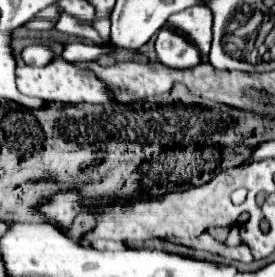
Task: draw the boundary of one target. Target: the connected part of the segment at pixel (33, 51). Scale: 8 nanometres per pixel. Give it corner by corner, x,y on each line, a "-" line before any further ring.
28,45
22,51
22,61
26,65
42,67
42,65
48,65
52,59
54,59
54,51
48,45

